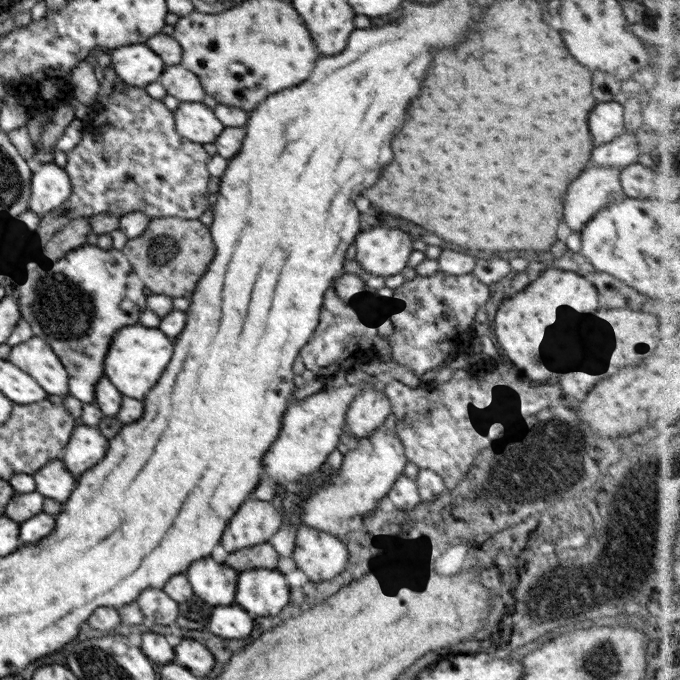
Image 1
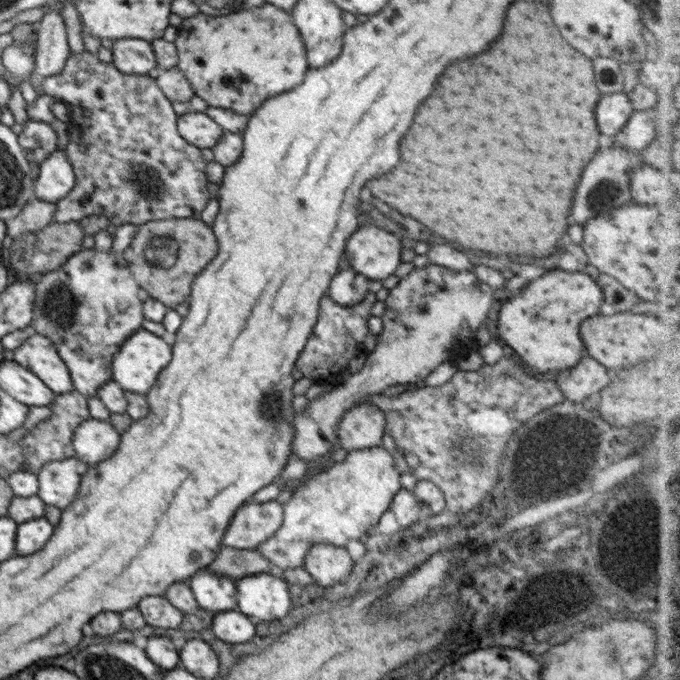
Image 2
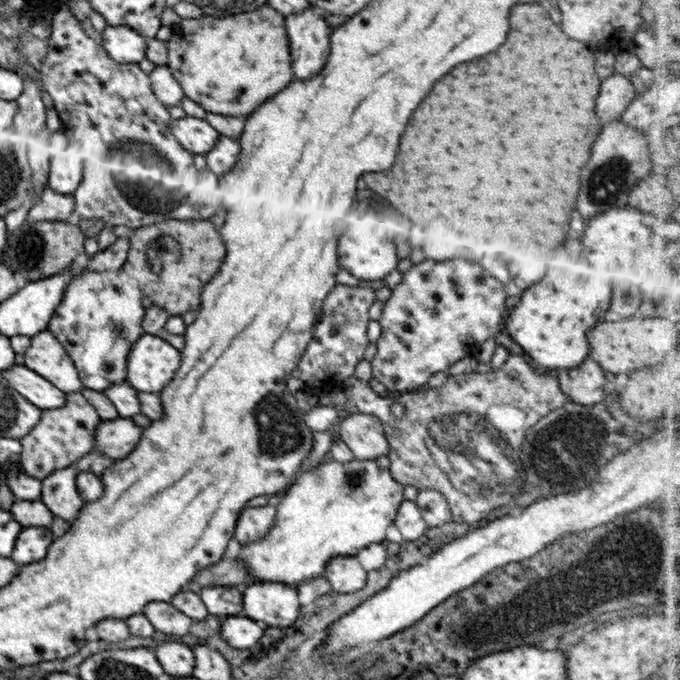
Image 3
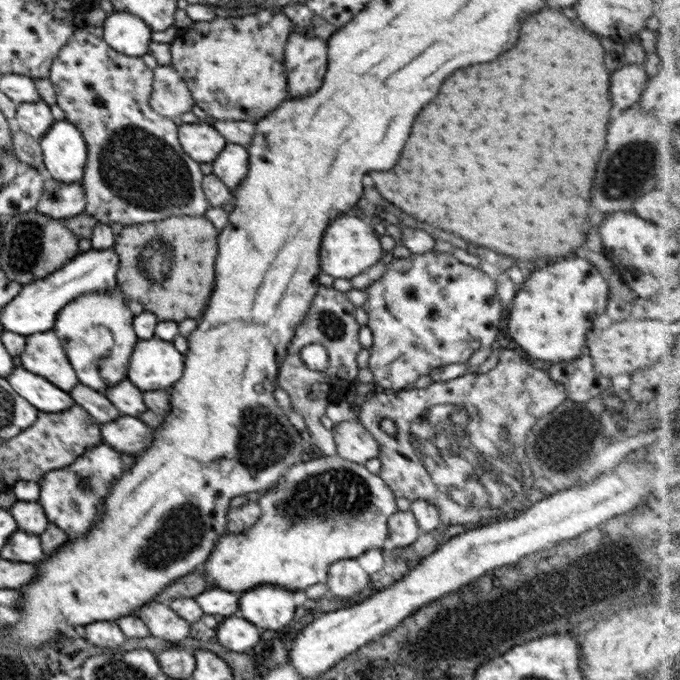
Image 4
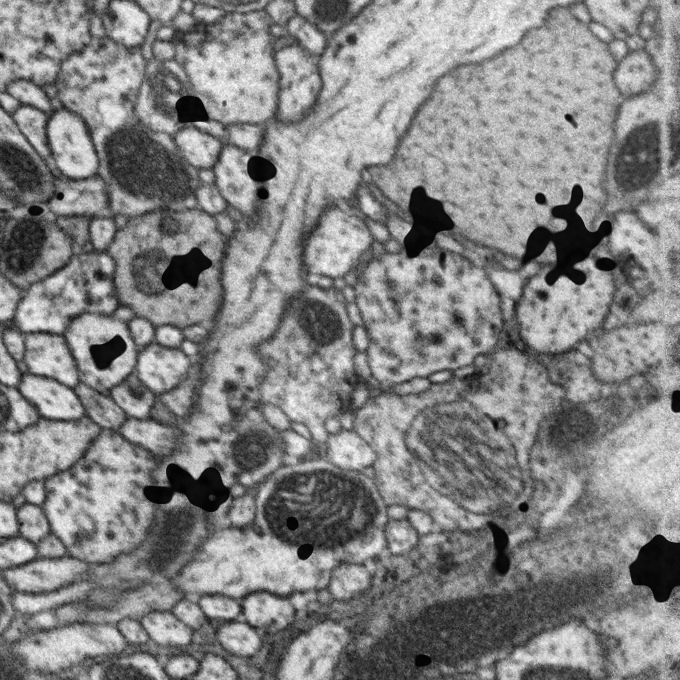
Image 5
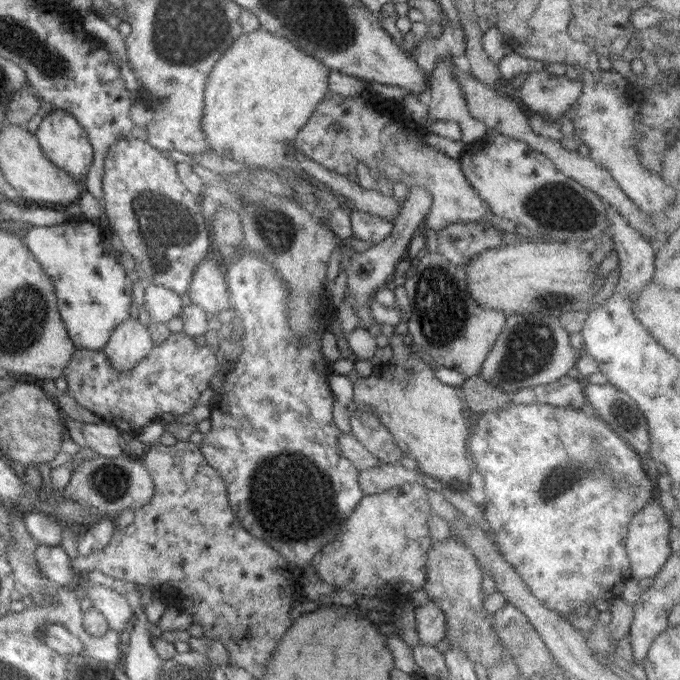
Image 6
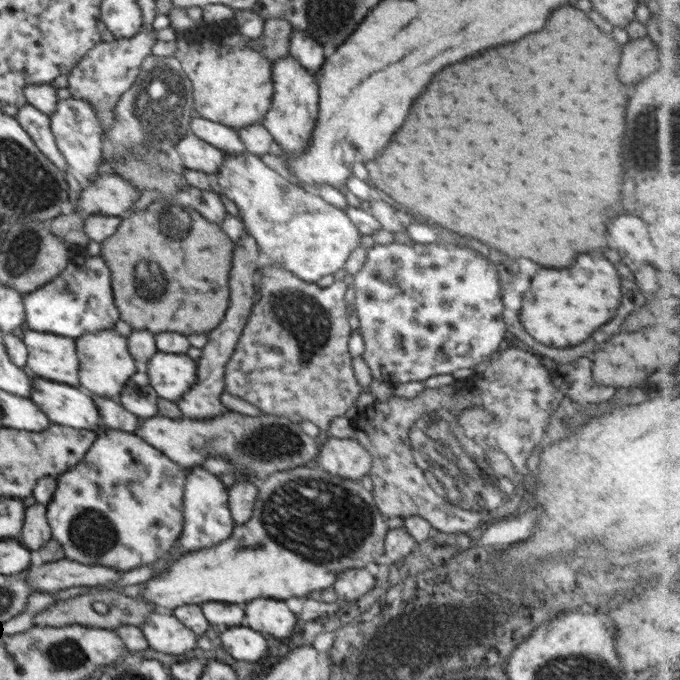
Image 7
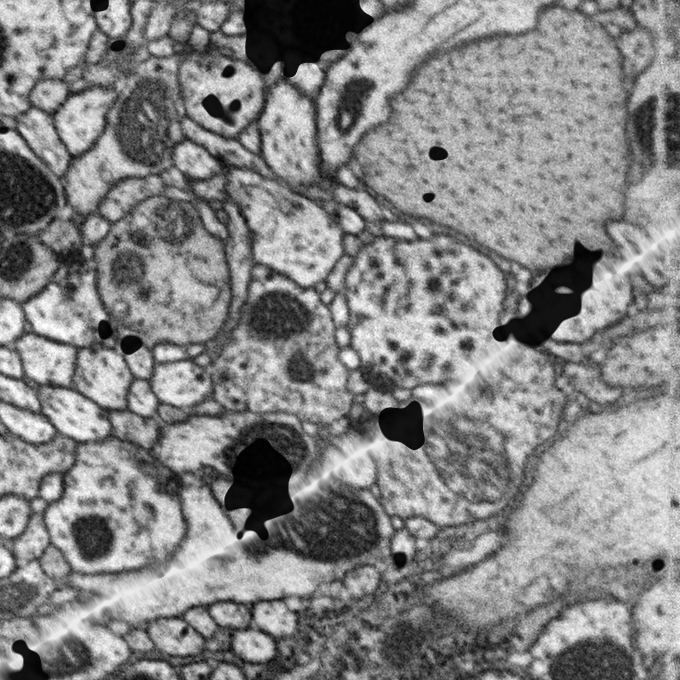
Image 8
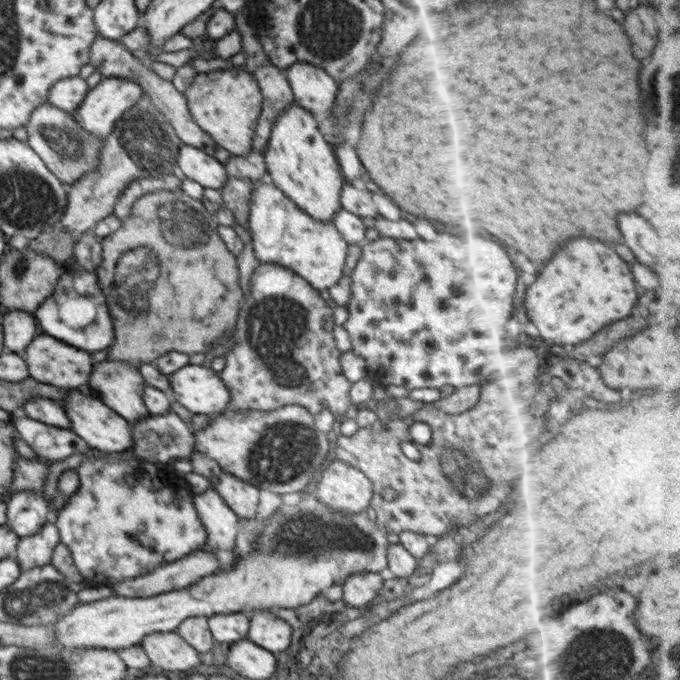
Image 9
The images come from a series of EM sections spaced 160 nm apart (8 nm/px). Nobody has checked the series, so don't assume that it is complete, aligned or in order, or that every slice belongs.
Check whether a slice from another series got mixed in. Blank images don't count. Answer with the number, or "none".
6

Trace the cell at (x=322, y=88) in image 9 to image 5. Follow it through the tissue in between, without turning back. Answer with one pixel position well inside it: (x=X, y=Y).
(x=313, y=40)

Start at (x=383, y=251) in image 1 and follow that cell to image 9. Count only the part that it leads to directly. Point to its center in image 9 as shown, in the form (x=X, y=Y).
(x=282, y=234)

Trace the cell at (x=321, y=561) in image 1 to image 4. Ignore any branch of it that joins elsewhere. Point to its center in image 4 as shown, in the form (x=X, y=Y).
(x=346, y=578)

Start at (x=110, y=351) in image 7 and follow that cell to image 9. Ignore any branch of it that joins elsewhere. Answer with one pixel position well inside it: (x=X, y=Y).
(x=114, y=383)

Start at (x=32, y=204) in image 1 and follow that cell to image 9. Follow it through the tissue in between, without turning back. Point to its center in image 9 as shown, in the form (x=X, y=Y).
(x=104, y=107)

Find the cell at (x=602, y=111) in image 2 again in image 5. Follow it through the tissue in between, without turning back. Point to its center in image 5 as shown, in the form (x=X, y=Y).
(x=636, y=73)

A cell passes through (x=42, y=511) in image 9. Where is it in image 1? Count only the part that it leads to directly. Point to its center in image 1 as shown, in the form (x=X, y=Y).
(x=3, y=533)

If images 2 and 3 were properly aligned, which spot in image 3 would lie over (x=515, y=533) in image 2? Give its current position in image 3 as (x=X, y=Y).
(x=520, y=534)

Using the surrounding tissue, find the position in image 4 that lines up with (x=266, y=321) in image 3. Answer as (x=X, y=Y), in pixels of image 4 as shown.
(x=261, y=320)

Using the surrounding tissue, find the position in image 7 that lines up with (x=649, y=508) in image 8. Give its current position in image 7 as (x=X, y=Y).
(x=644, y=511)

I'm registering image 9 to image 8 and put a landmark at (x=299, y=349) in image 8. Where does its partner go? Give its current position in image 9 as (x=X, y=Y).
(x=305, y=352)

